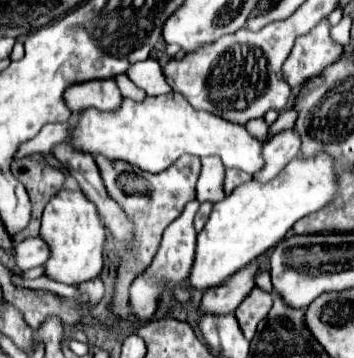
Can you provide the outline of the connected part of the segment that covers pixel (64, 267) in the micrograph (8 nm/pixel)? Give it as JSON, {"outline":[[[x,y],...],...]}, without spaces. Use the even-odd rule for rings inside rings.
{"outline":[[[61,189],[47,203],[41,221],[41,237],[51,249],[51,257],[45,263],[47,277],[67,285],[79,285],[83,281],[99,277],[103,269],[105,227],[101,223],[97,207],[81,191]]]}

